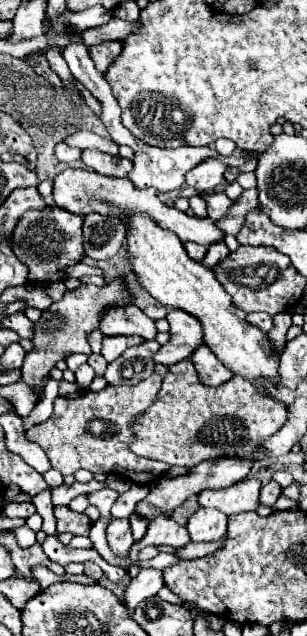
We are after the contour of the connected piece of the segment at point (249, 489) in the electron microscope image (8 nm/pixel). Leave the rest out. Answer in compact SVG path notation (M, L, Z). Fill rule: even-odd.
M252 478L252 480L242 480L224 490L206 490L198 496L198 502L200 506L210 506L224 512L226 516L232 516L238 512L256 510L258 492L260 492L260 482Z

